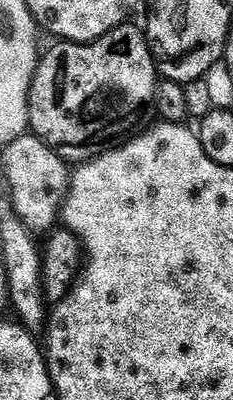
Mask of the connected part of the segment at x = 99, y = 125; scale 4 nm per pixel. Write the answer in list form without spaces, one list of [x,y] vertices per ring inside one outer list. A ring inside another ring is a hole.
[[[120,24],[92,44],[57,42],[49,53],[37,61],[37,70],[29,87],[28,127],[32,135],[56,150],[66,162],[84,162],[102,152],[120,146],[146,127],[145,115],[151,112],[157,99],[159,73],[149,48],[149,37],[133,25]]]

